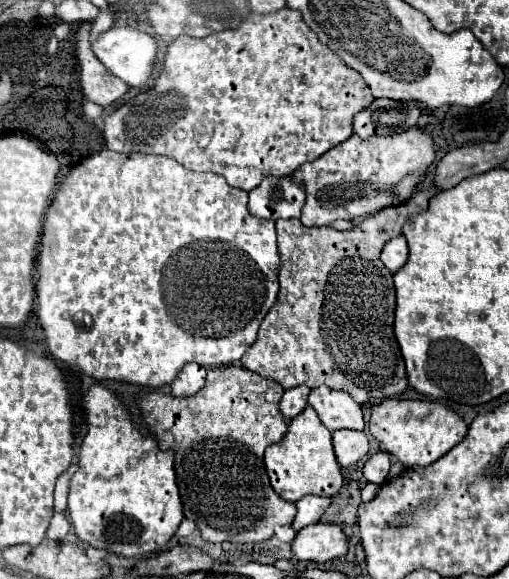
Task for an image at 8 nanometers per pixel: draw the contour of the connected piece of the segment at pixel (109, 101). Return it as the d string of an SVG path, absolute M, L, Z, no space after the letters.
M85 22L77 33L75 51L77 61L79 61L79 73L81 73L81 89L89 101L109 107L117 103L129 91L129 85L119 81L107 69L103 69L103 63L95 57L90 48L91 28L92 23Z

